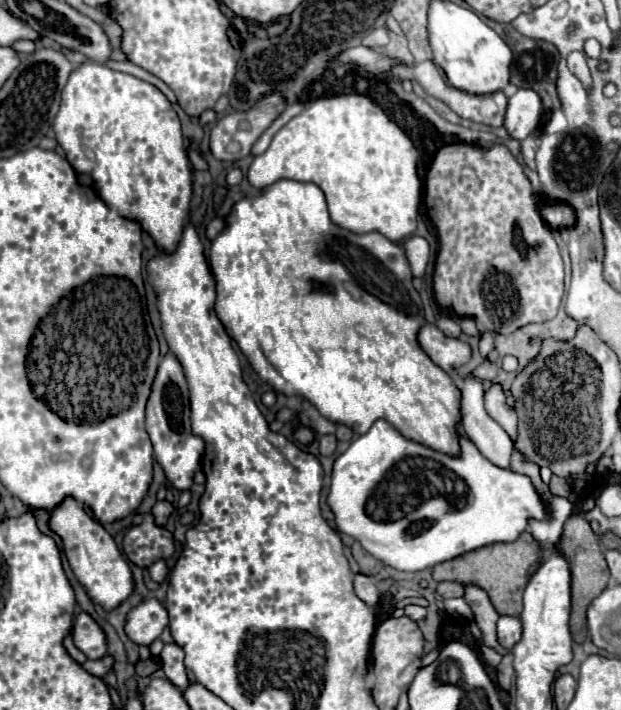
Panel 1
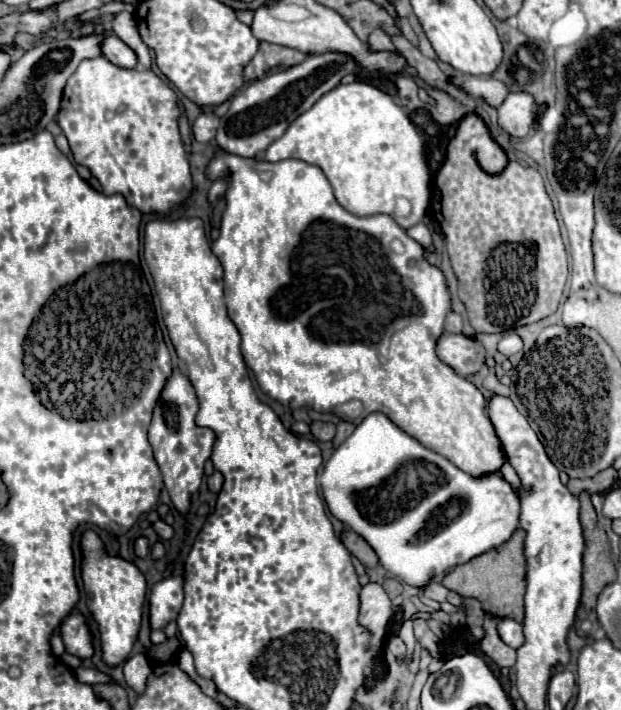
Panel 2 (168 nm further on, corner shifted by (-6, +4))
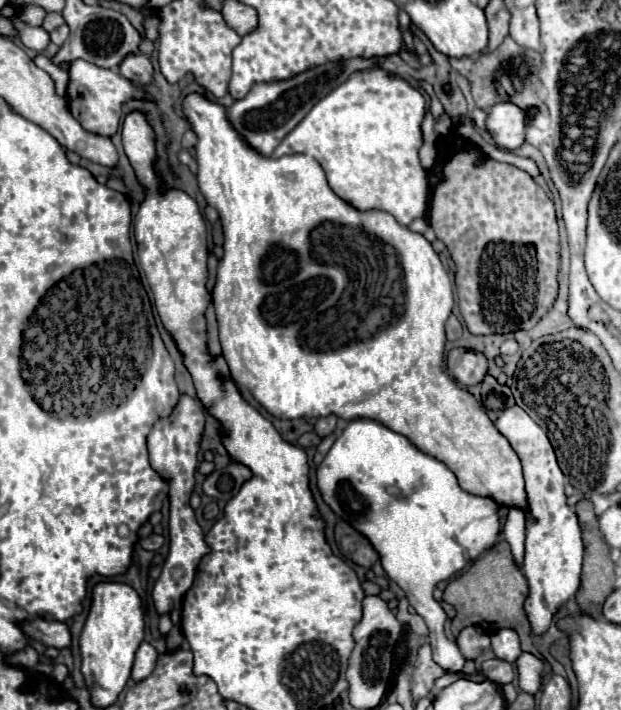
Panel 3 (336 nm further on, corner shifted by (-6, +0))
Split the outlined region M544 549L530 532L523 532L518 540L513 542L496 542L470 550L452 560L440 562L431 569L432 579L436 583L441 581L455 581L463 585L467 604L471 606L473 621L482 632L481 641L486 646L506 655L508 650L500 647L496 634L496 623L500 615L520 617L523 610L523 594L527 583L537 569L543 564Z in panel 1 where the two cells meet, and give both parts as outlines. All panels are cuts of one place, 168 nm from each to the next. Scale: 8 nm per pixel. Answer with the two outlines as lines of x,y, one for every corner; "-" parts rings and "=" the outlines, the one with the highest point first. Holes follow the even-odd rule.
523,532
518,540
513,542
496,542
470,550
452,560
440,562
431,569
432,579
477,584
487,592
495,610
499,615
520,617
523,610
523,594
527,583
537,569
543,564
544,549
530,532
=
463,584
464,596
467,604
471,606
473,621
479,626
482,632
481,641
486,646
497,651
498,654
506,655
508,650
500,647
496,634
496,623
499,618
487,592
477,586
477,584

